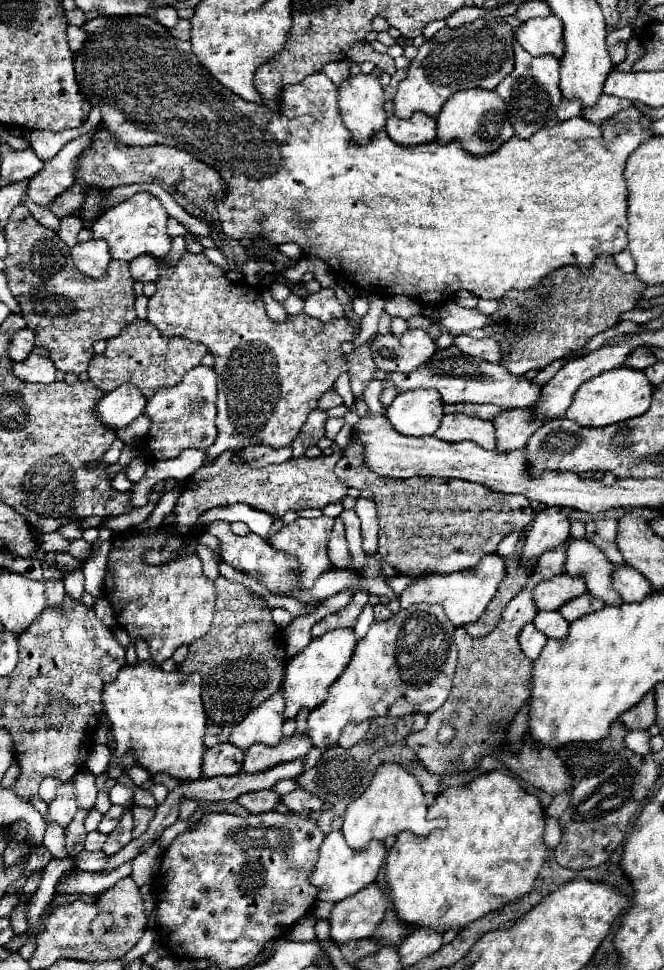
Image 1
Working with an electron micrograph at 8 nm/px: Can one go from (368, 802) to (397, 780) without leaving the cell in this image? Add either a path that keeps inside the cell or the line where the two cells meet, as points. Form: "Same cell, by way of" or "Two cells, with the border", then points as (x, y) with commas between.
Same cell, by way of (385, 796)

